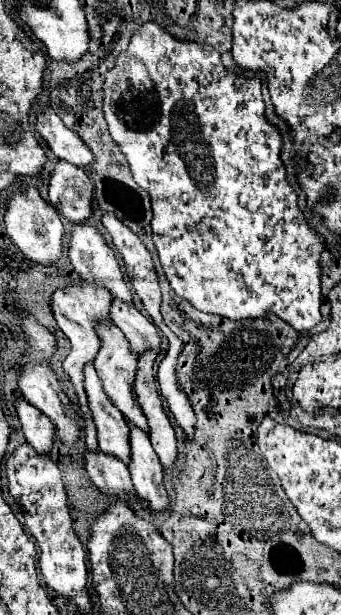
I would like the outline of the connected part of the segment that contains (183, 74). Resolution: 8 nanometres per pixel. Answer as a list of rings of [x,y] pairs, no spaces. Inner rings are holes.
[[[146,22],[130,40],[130,46],[126,52],[121,52],[116,60],[114,68],[105,75],[104,86],[104,116],[108,122],[110,136],[114,142],[122,148],[124,156],[130,162],[130,170],[134,180],[150,194],[152,200],[152,238],[154,246],[158,250],[162,268],[166,272],[166,278],[170,280],[170,286],[174,292],[186,300],[190,300],[198,310],[218,314],[224,318],[232,320],[242,320],[242,318],[260,318],[266,316],[268,312],[274,312],[280,316],[284,322],[288,322],[292,328],[298,332],[308,330],[316,326],[322,316],[320,316],[320,304],[322,304],[322,294],[320,294],[320,254],[324,250],[322,240],[314,234],[314,230],[308,228],[302,212],[298,210],[298,198],[296,192],[292,190],[290,184],[286,184],[286,172],[280,162],[280,134],[274,126],[270,126],[264,118],[264,102],[262,102],[262,84],[258,76],[246,78],[246,76],[236,76],[226,72],[226,68],[220,62],[220,54],[210,48],[210,46],[198,46],[190,42],[180,42],[172,38],[164,28],[160,28],[154,22]],[[130,58],[140,60],[152,80],[150,90],[136,90],[134,84],[128,82],[124,70],[128,68]]]

